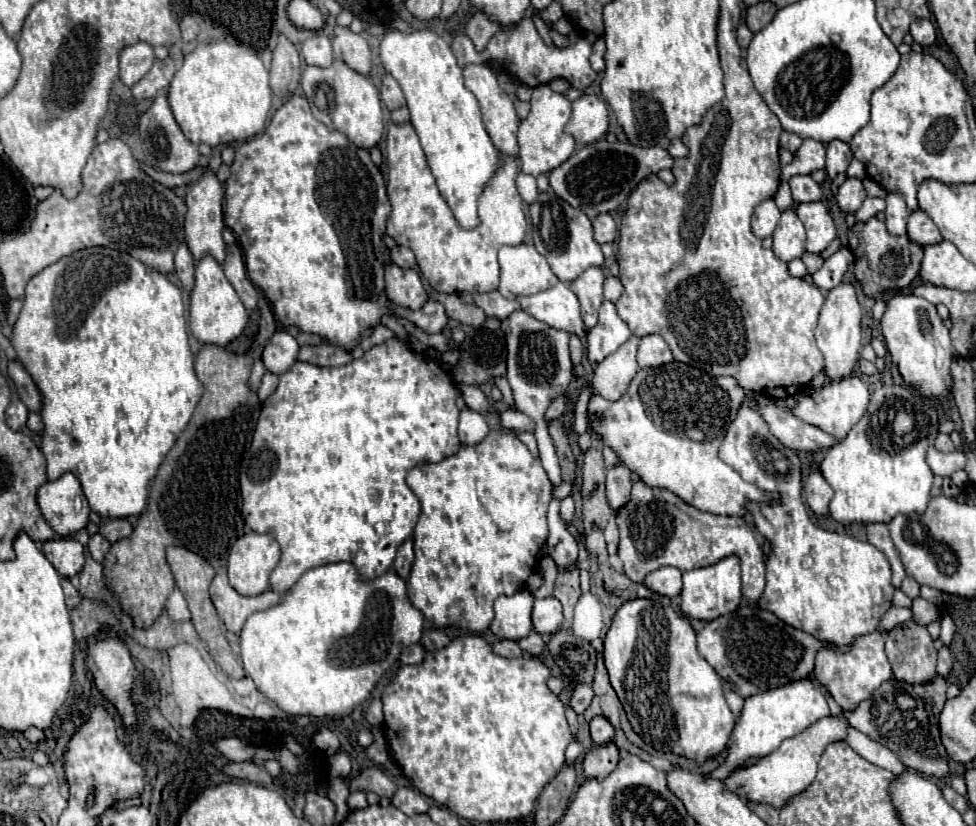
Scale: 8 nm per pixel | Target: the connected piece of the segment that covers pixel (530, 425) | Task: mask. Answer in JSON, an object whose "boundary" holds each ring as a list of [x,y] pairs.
{"boundary":[[[506,409],[500,413],[500,425],[508,431],[534,431],[534,421],[518,409]]]}

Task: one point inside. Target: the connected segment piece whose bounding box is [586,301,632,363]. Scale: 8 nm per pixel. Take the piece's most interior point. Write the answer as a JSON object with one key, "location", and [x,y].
{"location":[610,333]}

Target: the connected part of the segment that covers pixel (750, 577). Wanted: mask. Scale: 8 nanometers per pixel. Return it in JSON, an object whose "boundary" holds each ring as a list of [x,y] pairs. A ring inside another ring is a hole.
{"boundary":[[[636,481],[632,485],[630,503],[616,513],[616,523],[620,527],[618,555],[624,563],[626,575],[636,583],[642,583],[648,573],[666,565],[676,567],[680,571],[692,571],[698,567],[714,565],[724,557],[736,555],[742,567],[744,597],[756,603],[764,593],[766,585],[764,579],[766,565],[762,553],[764,537],[744,517],[704,513],[684,503],[670,491],[654,489],[642,481]]]}

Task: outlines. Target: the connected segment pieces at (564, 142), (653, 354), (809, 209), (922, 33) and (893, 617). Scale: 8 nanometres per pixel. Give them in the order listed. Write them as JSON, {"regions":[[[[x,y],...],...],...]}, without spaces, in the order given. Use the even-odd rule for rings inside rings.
{"regions":[[[[538,85],[534,87],[534,95],[530,99],[530,113],[528,117],[520,123],[520,131],[518,131],[518,161],[520,161],[520,171],[528,173],[532,177],[538,175],[548,175],[552,169],[556,169],[558,165],[562,165],[572,153],[574,153],[574,139],[564,133],[564,125],[570,119],[572,107],[570,101],[552,91],[548,85]]],[[[646,335],[640,339],[640,347],[638,347],[640,367],[658,367],[658,365],[670,363],[672,359],[674,359],[672,351],[660,335]]],[[[796,203],[796,215],[806,227],[808,253],[820,253],[834,241],[836,227],[824,203]]],[[[918,19],[918,21],[914,21],[910,25],[910,33],[912,33],[914,41],[920,43],[920,45],[924,45],[924,47],[926,45],[934,45],[934,41],[936,41],[936,29],[934,29],[934,25],[932,25],[930,19]]],[[[890,607],[884,617],[880,619],[880,629],[882,631],[890,631],[894,629],[896,625],[902,625],[906,621],[912,619],[912,611],[910,609],[902,609],[902,607]]]]}

